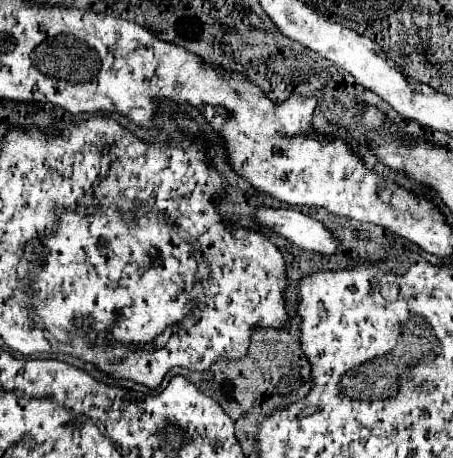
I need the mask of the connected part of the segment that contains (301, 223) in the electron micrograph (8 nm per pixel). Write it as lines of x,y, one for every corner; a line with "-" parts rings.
259,207
255,211
255,219
301,249
319,251
325,255
331,255
337,249
337,241
325,225
309,215
303,215
301,211

